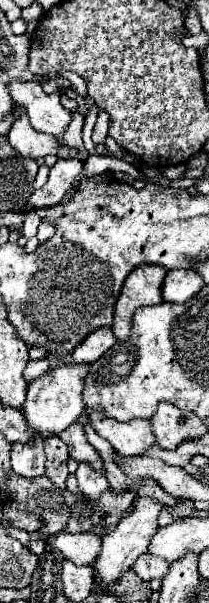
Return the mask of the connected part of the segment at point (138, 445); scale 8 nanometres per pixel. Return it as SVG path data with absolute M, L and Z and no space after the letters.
M85 409L85 413L87 419L91 421L91 427L103 439L111 441L113 449L119 455L127 457L141 455L155 443L155 435L147 419L133 419L127 423L119 423L111 421L111 417L105 417L103 409Z

